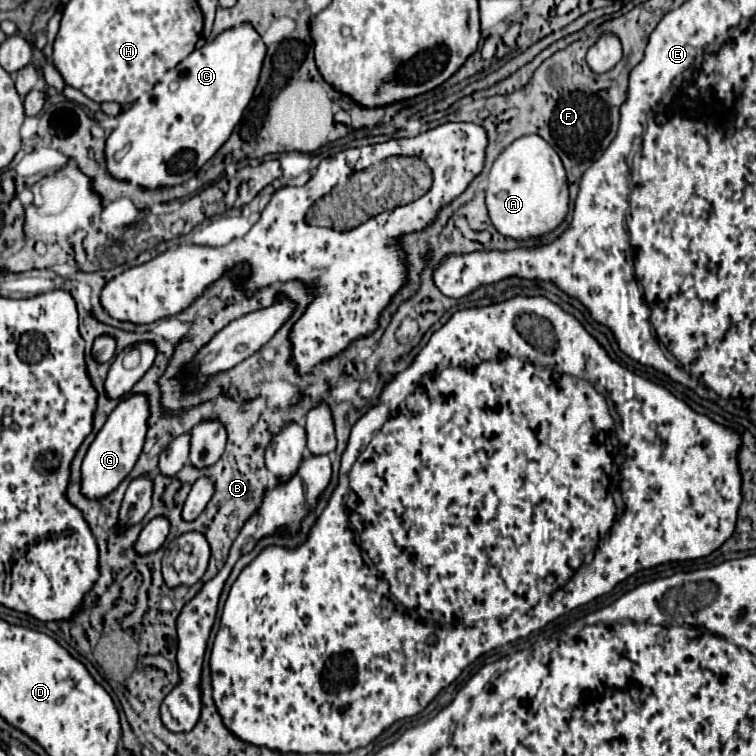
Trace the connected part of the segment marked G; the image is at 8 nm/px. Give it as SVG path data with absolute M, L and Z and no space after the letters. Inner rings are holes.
M146 393L128 395L110 413L108 421L96 435L96 439L90 445L90 449L84 457L84 463L82 463L82 493L86 497L98 499L102 495L108 495L132 471L134 463L138 461L138 455L142 453L144 441L146 441L148 419L150 419L150 399Z

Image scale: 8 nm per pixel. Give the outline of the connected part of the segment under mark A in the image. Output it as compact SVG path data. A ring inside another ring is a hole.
M524 135L512 141L488 173L486 207L498 233L512 239L540 237L558 227L568 213L566 171L558 153L540 135Z

